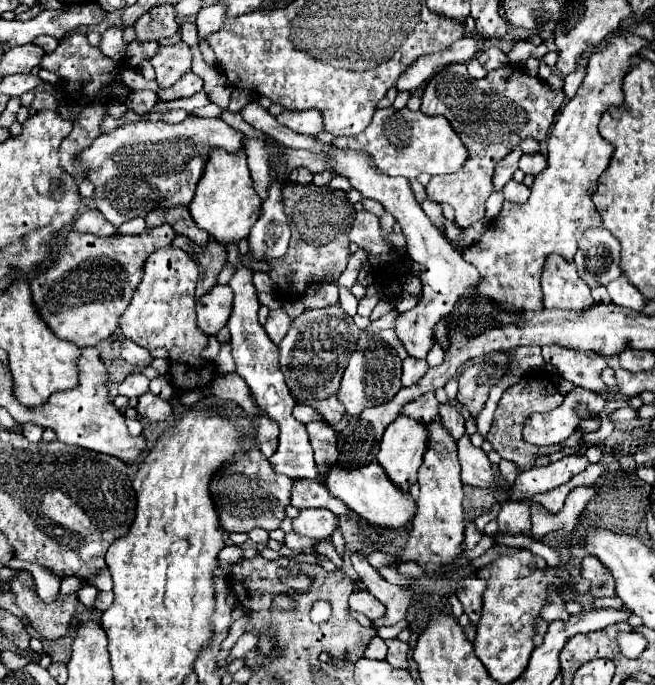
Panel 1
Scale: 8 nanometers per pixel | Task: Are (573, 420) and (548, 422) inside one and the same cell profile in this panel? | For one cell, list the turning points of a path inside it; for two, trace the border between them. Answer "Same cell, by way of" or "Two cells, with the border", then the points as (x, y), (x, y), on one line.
Same cell, by way of (561, 417)

